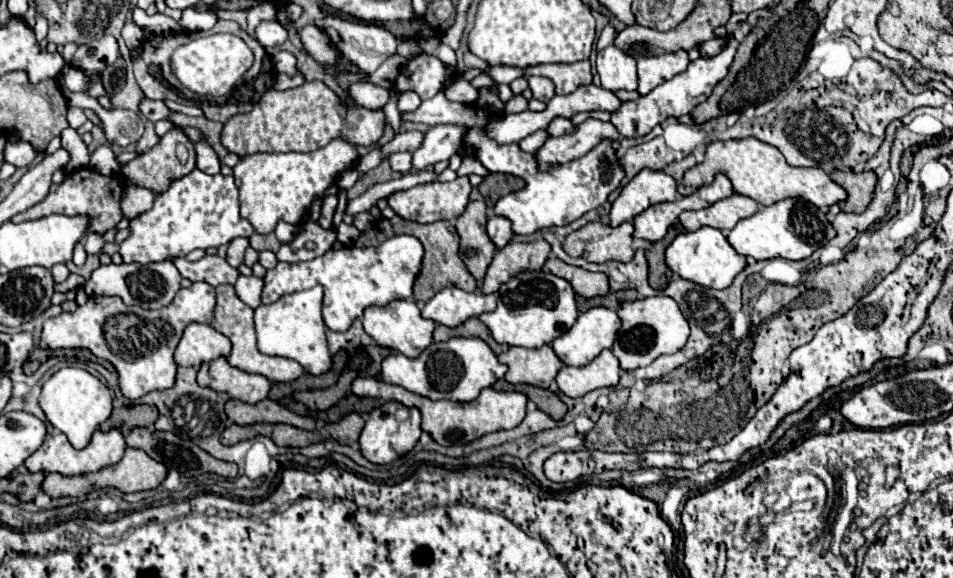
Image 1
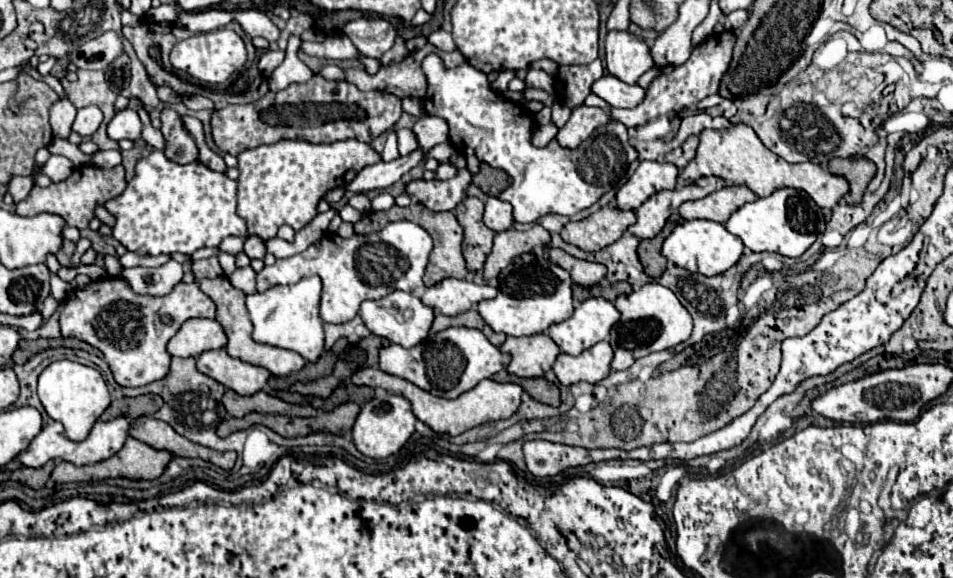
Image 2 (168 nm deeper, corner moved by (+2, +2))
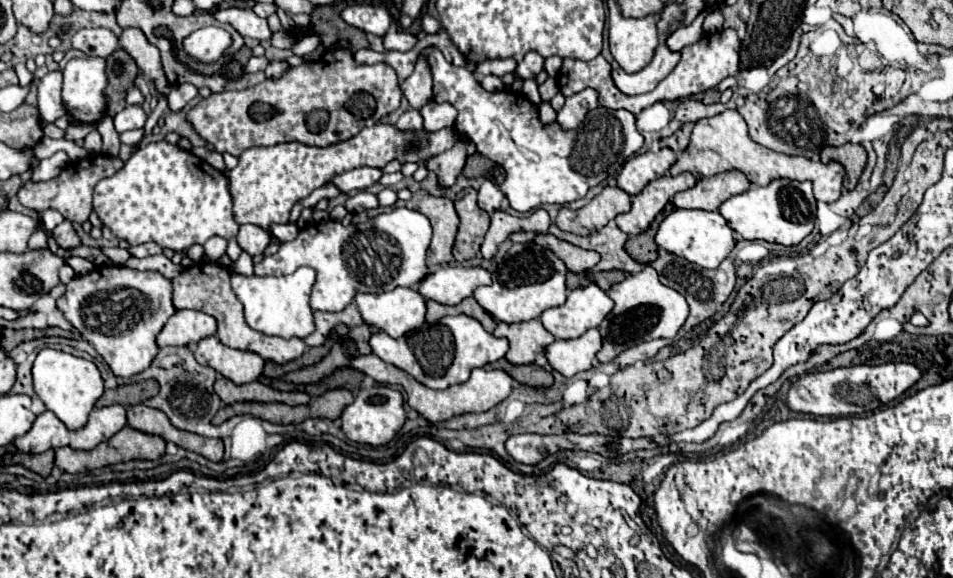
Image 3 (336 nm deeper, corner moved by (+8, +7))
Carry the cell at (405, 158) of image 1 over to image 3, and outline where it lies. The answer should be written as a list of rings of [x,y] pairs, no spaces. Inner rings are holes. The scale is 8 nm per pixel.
[[[409,109],[405,111],[399,121],[397,121],[399,129],[423,129],[423,117],[419,109]]]

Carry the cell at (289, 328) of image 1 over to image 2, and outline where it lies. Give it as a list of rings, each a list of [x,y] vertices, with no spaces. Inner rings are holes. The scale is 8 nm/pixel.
[[[303,278],[293,286],[273,286],[267,292],[247,296],[247,310],[255,326],[253,340],[301,354],[307,362],[317,362],[325,350],[323,346],[323,320],[319,316],[321,278]]]

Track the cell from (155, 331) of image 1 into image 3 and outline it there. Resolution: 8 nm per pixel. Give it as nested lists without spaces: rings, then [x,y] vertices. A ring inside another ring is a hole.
[[[105,265],[75,277],[67,285],[67,293],[57,299],[57,307],[83,339],[95,347],[117,377],[131,377],[145,371],[159,351],[155,337],[177,311],[171,303],[171,291],[171,279],[157,271]]]

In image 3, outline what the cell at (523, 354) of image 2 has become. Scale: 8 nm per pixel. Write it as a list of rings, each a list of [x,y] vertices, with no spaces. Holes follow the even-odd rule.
[[[539,319],[521,323],[499,323],[493,335],[509,339],[509,351],[505,359],[515,365],[533,363],[535,355],[541,353],[545,345],[555,341],[555,337],[543,327]]]

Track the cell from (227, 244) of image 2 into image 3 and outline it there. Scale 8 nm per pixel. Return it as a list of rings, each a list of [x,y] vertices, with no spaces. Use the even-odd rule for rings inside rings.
[[[211,237],[203,247],[205,247],[205,255],[209,261],[219,261],[221,253],[227,249],[227,241],[221,237]]]

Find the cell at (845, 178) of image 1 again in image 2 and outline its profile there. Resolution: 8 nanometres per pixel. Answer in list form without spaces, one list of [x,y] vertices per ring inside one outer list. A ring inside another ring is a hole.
[[[833,158],[829,162],[829,172],[835,176],[843,176],[849,182],[851,188],[845,200],[847,204],[855,204],[855,202],[861,202],[867,184],[873,180],[875,164],[867,158],[851,158],[851,160]]]

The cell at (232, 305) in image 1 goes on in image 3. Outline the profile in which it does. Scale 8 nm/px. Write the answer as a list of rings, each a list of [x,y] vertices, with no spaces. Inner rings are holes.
[[[201,261],[201,263],[195,263],[195,265],[183,269],[173,279],[173,305],[175,305],[175,309],[185,307],[185,309],[205,311],[207,315],[213,315],[217,319],[217,337],[223,345],[233,347],[233,349],[253,351],[267,361],[287,363],[287,361],[301,357],[303,351],[307,349],[307,345],[303,345],[303,339],[299,339],[299,337],[281,339],[281,337],[269,337],[269,335],[263,335],[261,331],[251,329],[243,317],[243,305],[229,285],[229,271],[227,271],[227,267],[223,267],[219,263]]]

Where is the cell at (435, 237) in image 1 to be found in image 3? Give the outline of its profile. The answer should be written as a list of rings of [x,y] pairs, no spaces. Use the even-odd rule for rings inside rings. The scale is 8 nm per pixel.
[[[417,191],[413,193],[413,199],[407,201],[407,207],[427,215],[433,225],[433,239],[427,251],[429,263],[447,265],[453,259],[451,247],[459,225],[453,201],[449,197],[433,197],[427,191]]]

